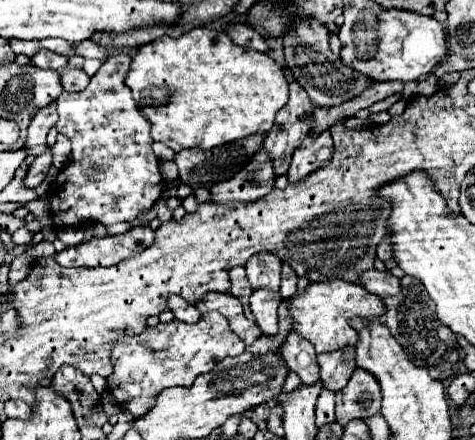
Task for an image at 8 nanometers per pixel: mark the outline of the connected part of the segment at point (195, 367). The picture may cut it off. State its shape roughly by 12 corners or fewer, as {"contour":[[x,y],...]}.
{"contour":[[219,312],[121,338],[109,392],[137,418],[245,344]]}

